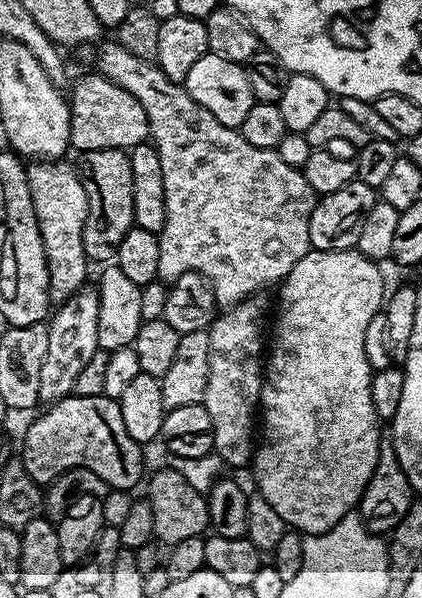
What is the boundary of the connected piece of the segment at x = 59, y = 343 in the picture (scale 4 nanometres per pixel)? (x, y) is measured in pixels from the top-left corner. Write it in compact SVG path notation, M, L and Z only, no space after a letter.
M84 285L73 297L69 297L54 308L46 324L49 333L48 348L44 364L41 365L39 400L50 405L72 394L77 376L86 362L99 350L97 341L97 313L99 312L99 292L94 286Z

